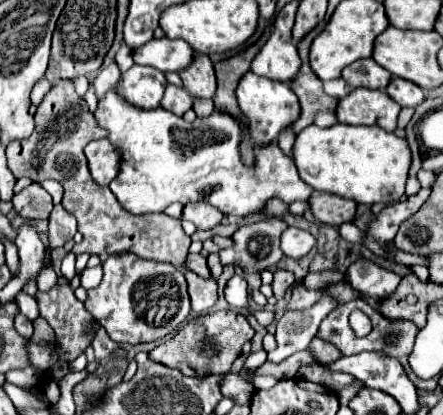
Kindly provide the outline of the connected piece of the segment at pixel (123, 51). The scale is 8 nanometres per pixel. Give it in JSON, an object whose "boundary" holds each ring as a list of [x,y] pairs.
{"boundary":[[[123,43],[123,47],[117,51],[117,57],[115,57],[115,61],[117,61],[117,65],[119,65],[119,69],[121,69],[121,75],[133,65],[133,59],[131,59],[131,55],[133,55],[133,51]]]}

